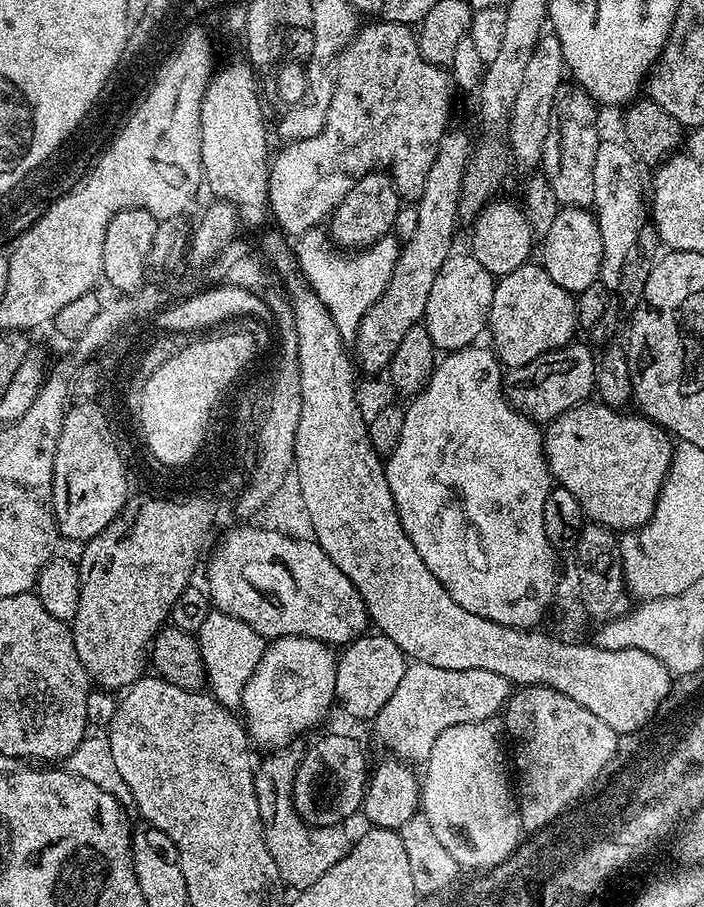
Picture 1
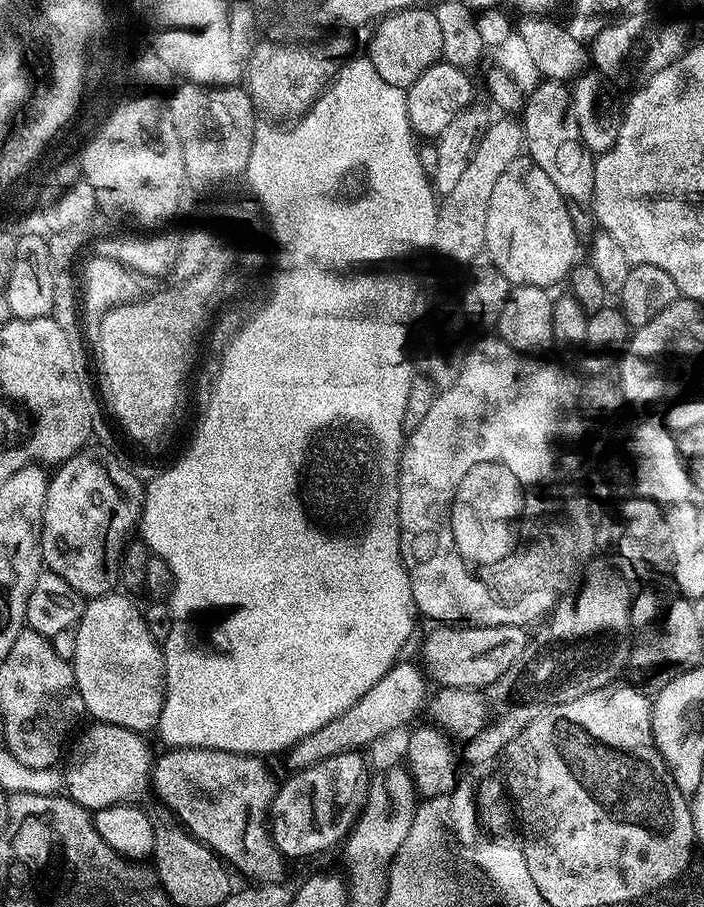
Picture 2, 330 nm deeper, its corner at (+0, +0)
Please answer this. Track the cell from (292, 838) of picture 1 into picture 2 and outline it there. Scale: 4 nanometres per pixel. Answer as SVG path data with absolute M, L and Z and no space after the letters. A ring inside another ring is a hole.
M172 748L171 750L164 750L164 752L155 757L152 771L151 771L151 787L156 788L156 792L161 801L168 805L169 810L175 813L176 819L190 832L193 836L200 840L201 843L208 845L213 852L220 857L224 862L227 862L231 867L236 867L238 871L244 876L249 876L249 881L255 882L257 885L262 884L279 884L285 879L284 864L286 864L286 857L278 850L278 846L272 841L272 834L270 831L270 809L272 800L276 797L276 789L278 787L278 780L272 777L272 772L259 759L256 754L249 754L247 752L223 752L217 748Z

